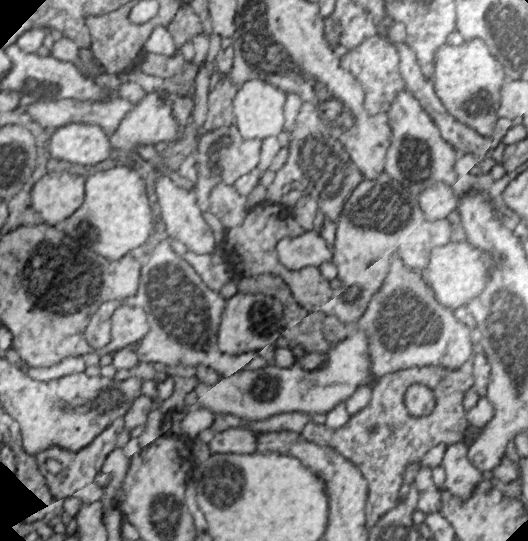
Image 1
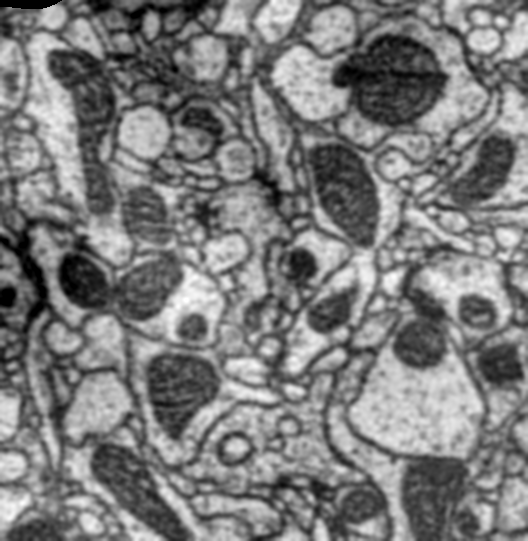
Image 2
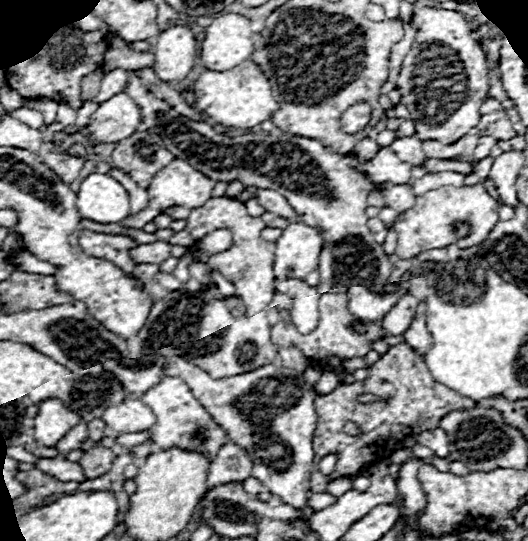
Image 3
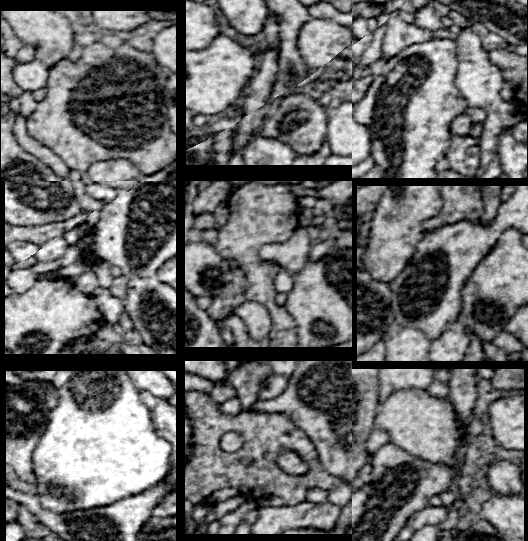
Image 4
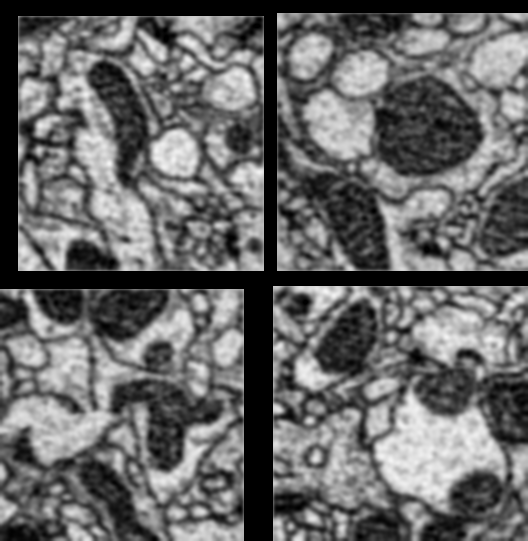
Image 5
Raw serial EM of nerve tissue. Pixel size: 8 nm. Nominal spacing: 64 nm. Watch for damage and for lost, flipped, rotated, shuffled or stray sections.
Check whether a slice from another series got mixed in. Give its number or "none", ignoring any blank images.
none

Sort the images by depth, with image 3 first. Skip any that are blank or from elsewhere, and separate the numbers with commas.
3, 5, 4, 2, 1

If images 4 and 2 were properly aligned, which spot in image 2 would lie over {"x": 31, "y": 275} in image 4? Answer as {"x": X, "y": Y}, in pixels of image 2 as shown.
{"x": 472, "y": 242}

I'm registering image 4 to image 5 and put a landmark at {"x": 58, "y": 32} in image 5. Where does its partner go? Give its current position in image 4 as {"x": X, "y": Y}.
{"x": 463, "y": 24}

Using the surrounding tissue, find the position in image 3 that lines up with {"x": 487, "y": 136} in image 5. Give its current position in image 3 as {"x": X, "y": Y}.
{"x": 372, "y": 31}

